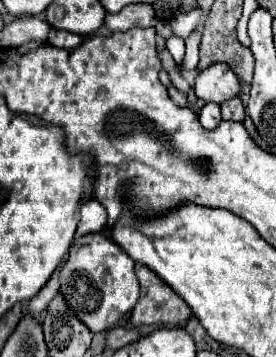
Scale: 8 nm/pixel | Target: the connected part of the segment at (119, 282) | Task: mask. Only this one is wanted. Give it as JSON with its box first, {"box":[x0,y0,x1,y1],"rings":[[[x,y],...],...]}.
{"box":[61,232,139,332],"rings":[[[103,232],[87,234],[71,246],[69,260],[61,270],[61,288],[73,312],[87,324],[91,332],[103,332],[115,326],[123,314],[127,314],[139,298],[139,280],[133,272],[135,262],[127,252],[121,250],[109,236]]]}

